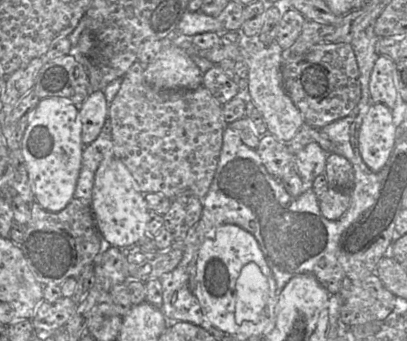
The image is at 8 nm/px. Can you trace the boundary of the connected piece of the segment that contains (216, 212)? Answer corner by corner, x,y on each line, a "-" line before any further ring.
371,25
351,41
350,45
355,53
360,73
360,101
347,117
321,129
332,143
332,153
346,158
354,172
350,206
340,219
330,221
322,215
319,199
311,188
306,189
298,197
292,197
282,183
268,173
256,149
245,145
235,130
229,127
224,130
217,169
210,188
202,199
202,215
192,228
200,242
204,242
209,233
213,233
218,226
224,224
234,224
250,232
256,238
272,271
278,295
296,275
312,274
324,286
334,268
340,266
343,269
339,263
339,238
375,203
382,178
387,176
387,163
382,170
374,172
365,164
359,150
360,128
373,104
369,83
373,67
379,57
375,48
378,39
374,25

